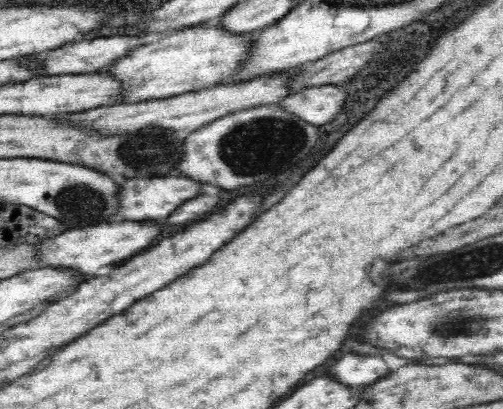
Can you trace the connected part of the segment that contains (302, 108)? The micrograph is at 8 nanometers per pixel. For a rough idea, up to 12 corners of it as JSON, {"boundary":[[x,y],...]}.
{"boundary":[[345,87],[296,91],[279,104],[319,127],[341,115]]}

